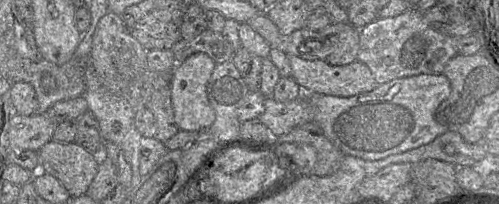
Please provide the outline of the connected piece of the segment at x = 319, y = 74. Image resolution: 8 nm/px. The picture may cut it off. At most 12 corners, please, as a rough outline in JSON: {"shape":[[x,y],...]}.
{"shape":[[288,57],[304,94],[351,97],[378,86],[358,60]]}

